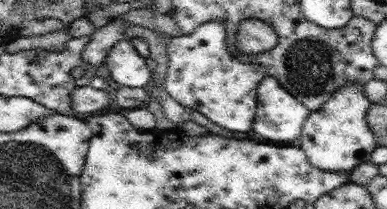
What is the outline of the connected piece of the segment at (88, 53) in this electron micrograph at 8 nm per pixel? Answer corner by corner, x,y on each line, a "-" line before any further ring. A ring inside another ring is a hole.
114,19
105,26
95,29
92,38
81,53
81,59
86,67
98,68
101,63
104,63
104,58
107,57
111,47
121,39
127,39
122,33
124,31
122,24
119,19

